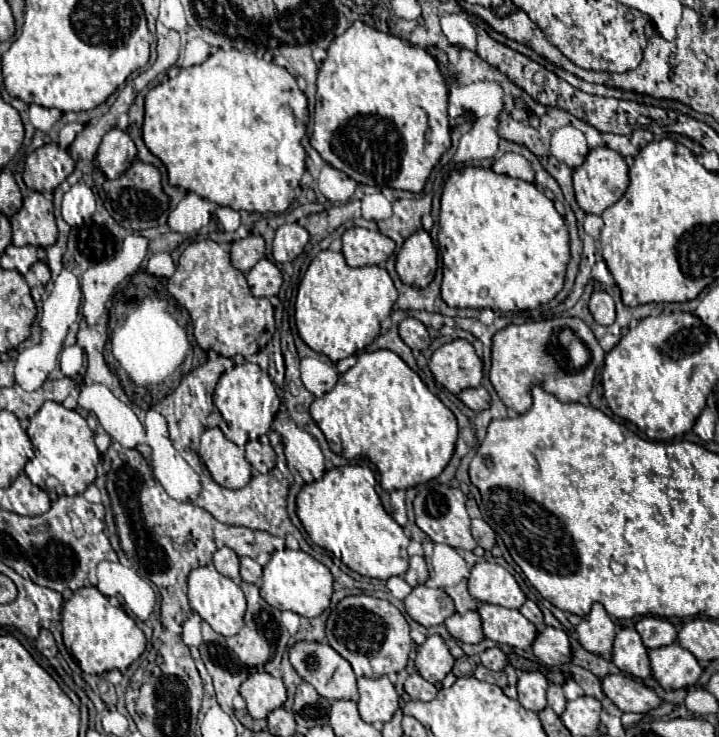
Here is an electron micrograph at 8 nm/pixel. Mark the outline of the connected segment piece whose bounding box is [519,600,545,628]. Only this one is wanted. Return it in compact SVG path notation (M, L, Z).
M527 600L527 602L519 608L519 612L521 612L521 614L523 614L531 624L535 624L537 628L543 628L543 626L545 626L545 622L543 622L543 614L541 614L541 610L537 608L535 602Z

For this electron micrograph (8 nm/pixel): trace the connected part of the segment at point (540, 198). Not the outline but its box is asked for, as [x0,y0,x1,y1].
[439,166,569,312]

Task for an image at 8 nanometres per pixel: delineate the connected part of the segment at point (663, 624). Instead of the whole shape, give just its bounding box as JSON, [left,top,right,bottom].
[635,616,677,648]

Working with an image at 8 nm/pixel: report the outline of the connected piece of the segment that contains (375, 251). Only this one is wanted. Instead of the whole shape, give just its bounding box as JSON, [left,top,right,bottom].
[341,228,395,266]

